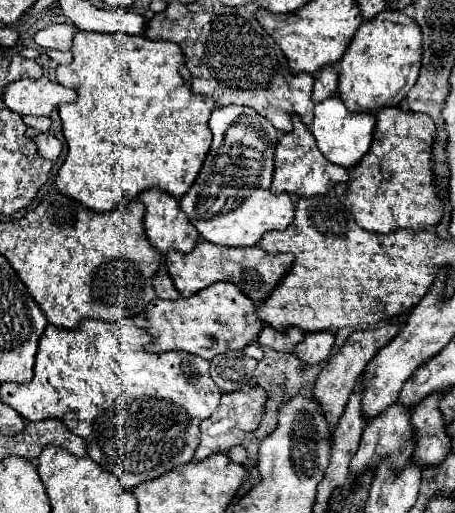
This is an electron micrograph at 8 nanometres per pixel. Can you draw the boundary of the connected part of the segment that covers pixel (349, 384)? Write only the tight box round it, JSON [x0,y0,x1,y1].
[312,324,402,426]

